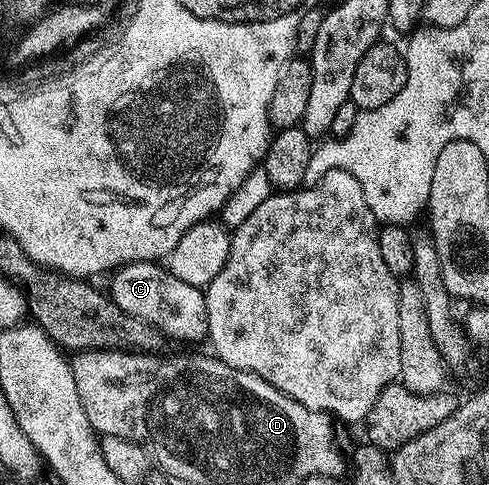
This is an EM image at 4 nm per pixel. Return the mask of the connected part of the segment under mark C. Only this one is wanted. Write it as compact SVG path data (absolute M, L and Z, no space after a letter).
M149 260L124 264L110 278L108 295L116 302L116 306L120 306L120 310L124 310L124 314L132 314L132 318L140 318L140 322L150 325L155 333L163 332L174 340L205 341L207 339L208 314L202 288L183 282L166 266Z

